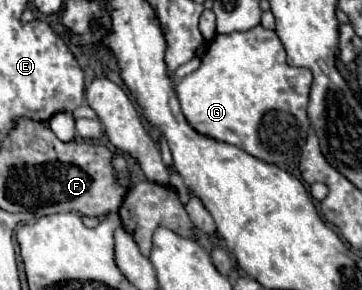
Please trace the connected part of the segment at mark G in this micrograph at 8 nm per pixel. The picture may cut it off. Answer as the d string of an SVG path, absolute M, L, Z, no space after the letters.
M257 25L243 33L215 35L209 41L205 55L201 57L201 67L191 75L183 77L175 89L181 103L181 111L193 129L217 141L231 143L261 161L281 165L299 157L301 147L305 145L307 131L311 125L307 117L311 83L313 83L313 75L309 69L287 65L285 49L277 33Z

